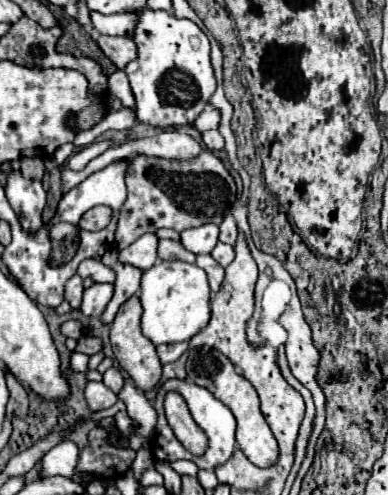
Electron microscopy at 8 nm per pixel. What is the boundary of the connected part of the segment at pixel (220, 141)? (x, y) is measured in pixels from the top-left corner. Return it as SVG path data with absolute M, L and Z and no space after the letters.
M206 131L202 133L202 141L210 151L220 151L224 149L224 137L218 131Z

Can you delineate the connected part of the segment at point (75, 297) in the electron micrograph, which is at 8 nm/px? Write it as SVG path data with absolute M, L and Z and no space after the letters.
M80 275L70 277L68 283L66 283L66 293L64 293L64 297L66 297L66 301L70 303L72 309L78 309L78 307L80 307L82 291L84 291L84 287L82 287L82 277L80 277Z

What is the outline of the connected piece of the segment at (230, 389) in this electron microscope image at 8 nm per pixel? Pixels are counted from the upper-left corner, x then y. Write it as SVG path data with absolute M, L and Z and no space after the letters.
M208 345L188 351L186 373L188 373L186 381L206 387L208 391L212 391L212 395L216 399L220 399L234 413L234 417L238 421L236 441L238 441L242 453L258 467L272 467L276 463L276 457L278 457L278 441L276 441L274 433L270 431L270 427L260 411L260 399L258 399L254 385L236 373L232 361L226 355L222 355L218 349L208 347Z

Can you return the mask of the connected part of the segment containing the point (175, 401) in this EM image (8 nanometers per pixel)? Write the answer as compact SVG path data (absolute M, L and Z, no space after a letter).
M166 393L164 397L164 411L168 425L172 427L176 439L192 453L200 455L208 449L208 437L206 433L194 423L188 405L180 393Z

